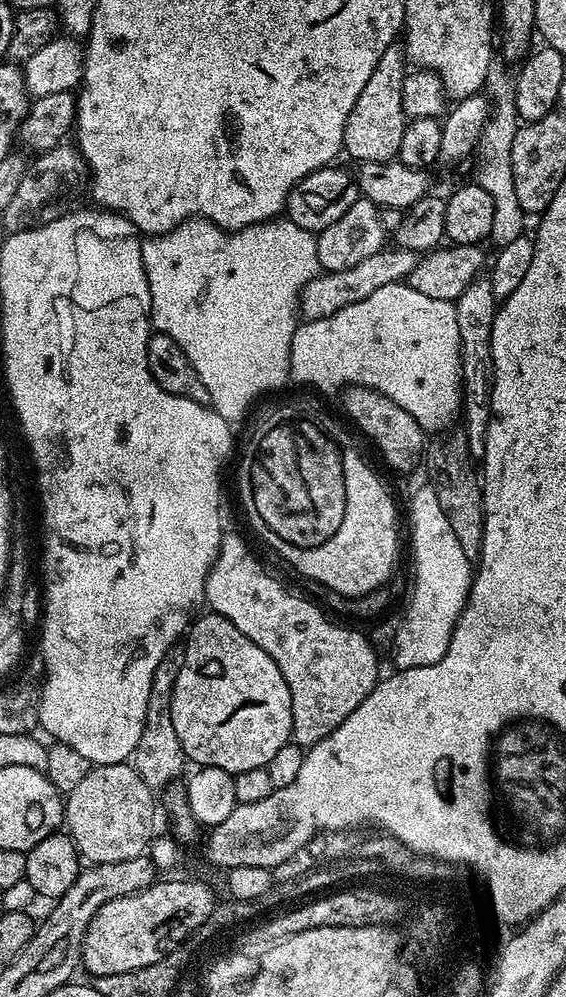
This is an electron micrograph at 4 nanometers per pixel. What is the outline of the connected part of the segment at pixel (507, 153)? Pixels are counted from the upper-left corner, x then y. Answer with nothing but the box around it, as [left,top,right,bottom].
[474,84,526,246]

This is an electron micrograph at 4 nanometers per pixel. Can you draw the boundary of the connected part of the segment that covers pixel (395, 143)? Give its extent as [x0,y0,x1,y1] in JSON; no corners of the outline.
[343,47,406,162]

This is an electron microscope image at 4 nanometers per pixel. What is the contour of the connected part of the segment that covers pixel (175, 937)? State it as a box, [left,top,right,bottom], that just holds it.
[80,878,217,978]

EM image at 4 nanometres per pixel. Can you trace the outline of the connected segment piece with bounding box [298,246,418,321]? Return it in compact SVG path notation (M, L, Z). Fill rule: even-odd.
M385 246L380 249L378 254L372 254L370 258L358 262L358 266L354 266L350 270L324 272L314 277L300 293L299 311L305 321L321 320L327 316L333 316L335 312L354 302L362 302L362 298L370 298L370 294L374 294L374 290L382 290L382 286L407 281L417 261L417 253L405 248Z

